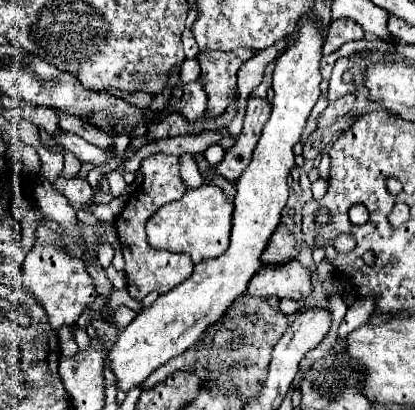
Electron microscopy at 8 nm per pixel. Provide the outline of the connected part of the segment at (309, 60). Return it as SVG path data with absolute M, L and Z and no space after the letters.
M308 23L298 31L298 37L294 41L292 47L286 49L284 55L278 57L276 67L274 67L274 101L272 101L272 115L266 121L264 129L262 129L262 137L254 149L252 161L246 167L246 171L240 175L240 179L236 181L238 193L234 199L234 213L232 213L232 237L230 237L230 247L214 259L206 259L202 263L198 263L194 267L194 273L190 275L190 279L186 279L184 283L180 283L178 287L174 287L172 291L160 295L150 307L146 307L142 313L136 315L136 319L118 333L118 341L110 351L110 363L114 369L114 375L118 379L118 389L122 391L130 391L132 387L140 385L144 379L148 379L148 375L152 371L156 371L160 365L164 365L166 361L170 361L172 357L184 353L188 347L192 347L200 335L214 325L230 307L230 303L246 293L248 281L252 279L252 275L260 269L258 259L262 259L262 251L266 251L266 243L270 243L270 235L274 235L276 227L280 225L280 213L286 205L288 199L288 173L294 167L294 145L300 141L300 135L306 127L306 119L312 111L312 107L316 105L318 97L320 97L320 59L322 59L322 35L316 23Z

